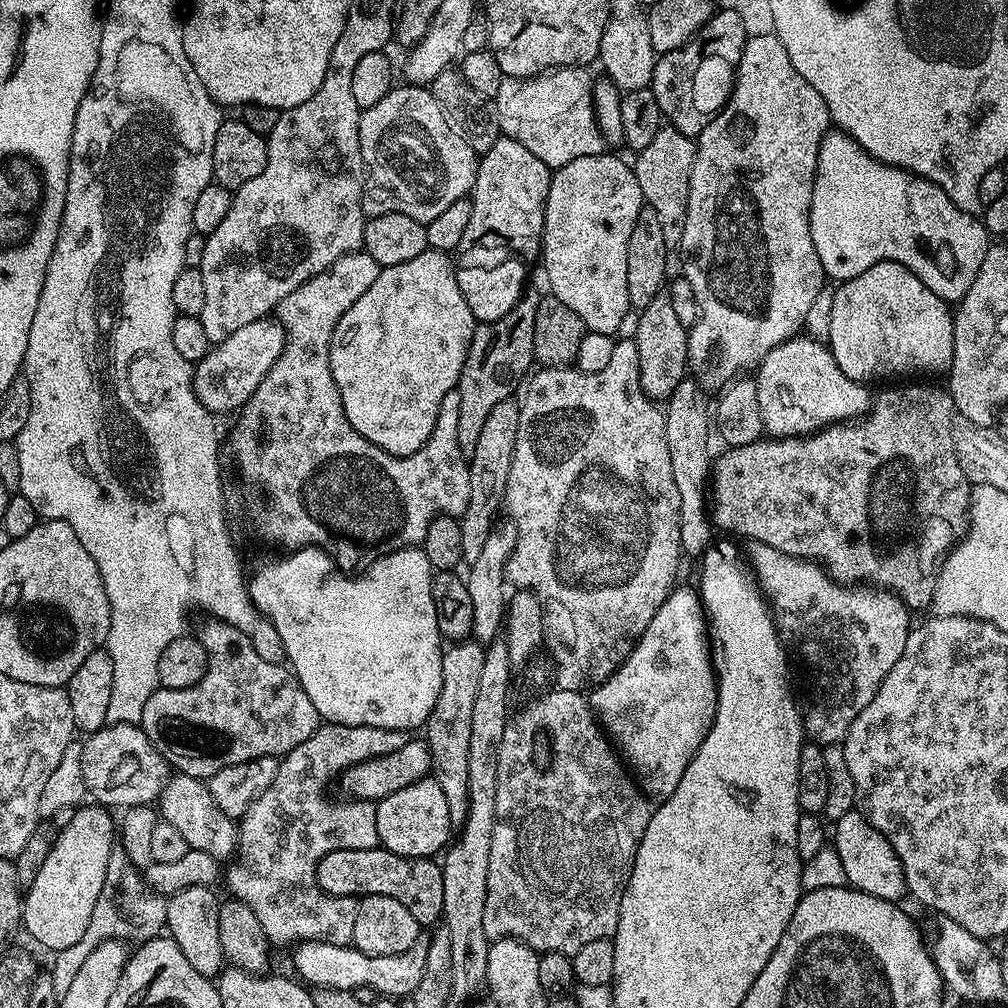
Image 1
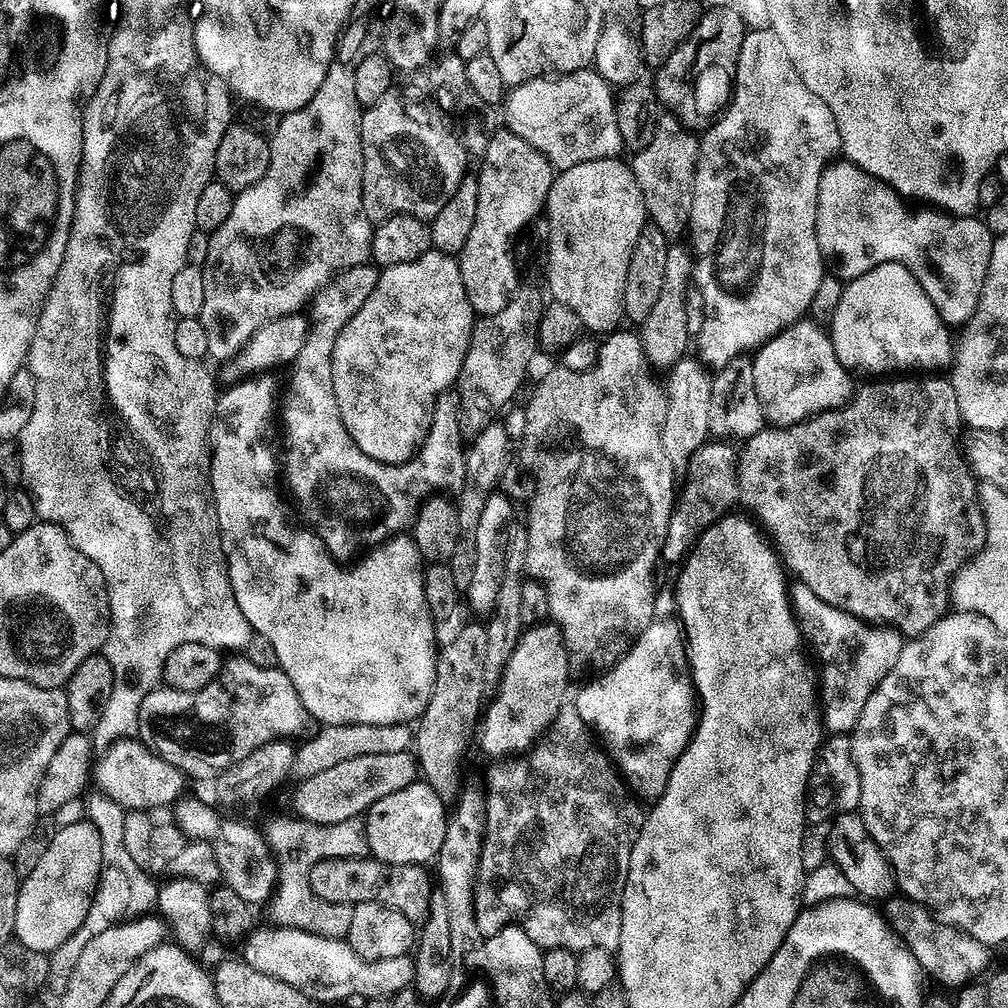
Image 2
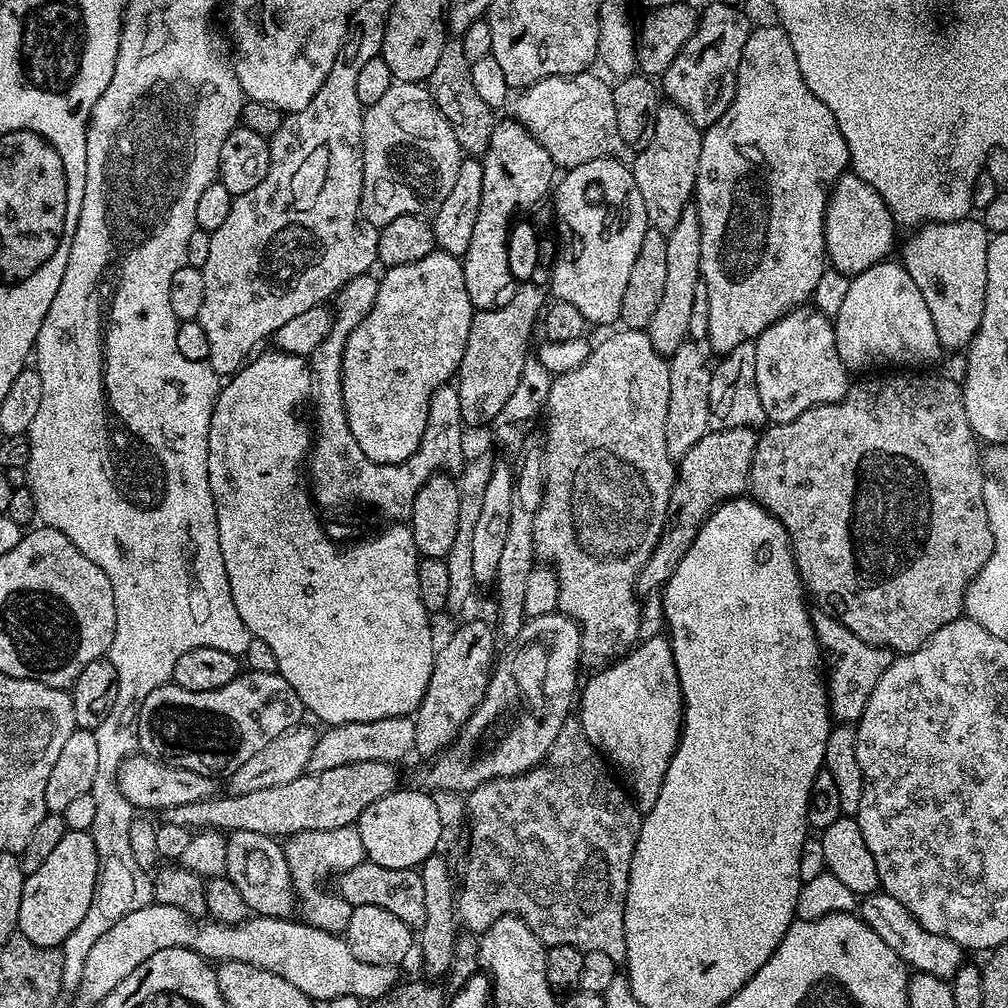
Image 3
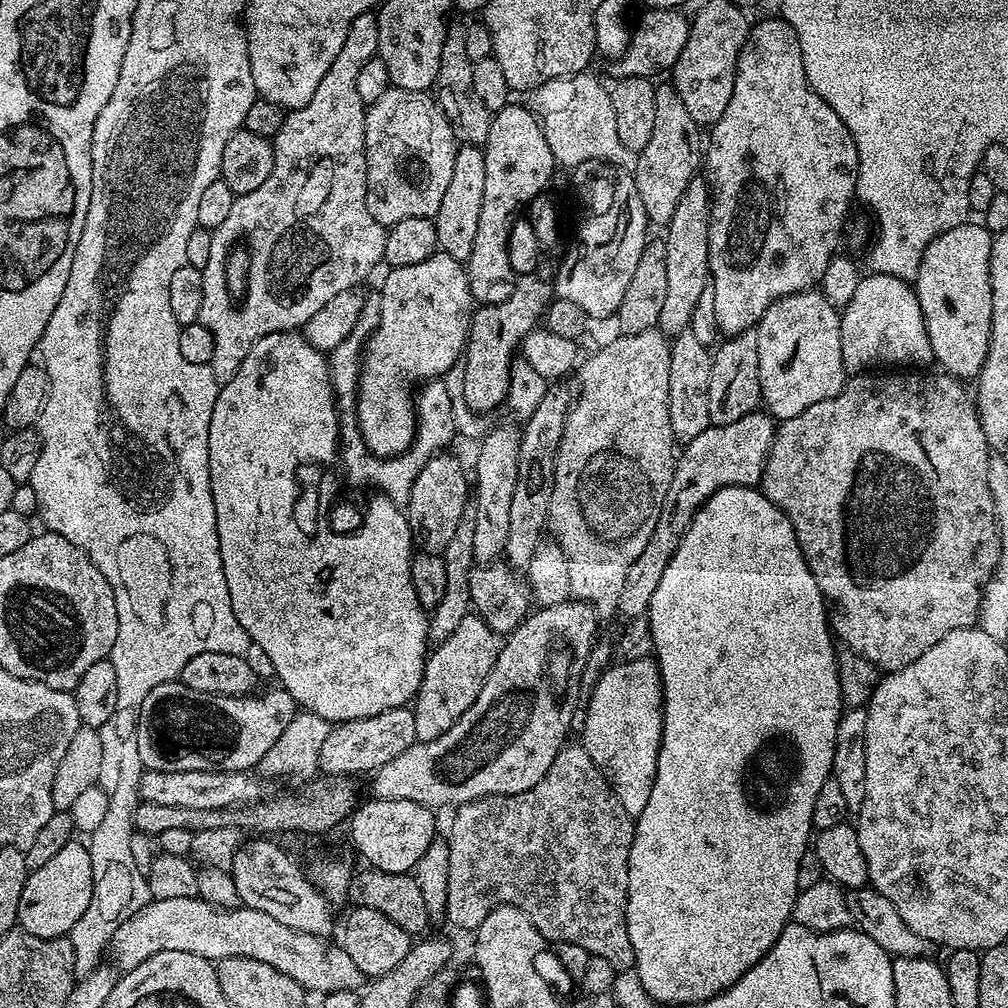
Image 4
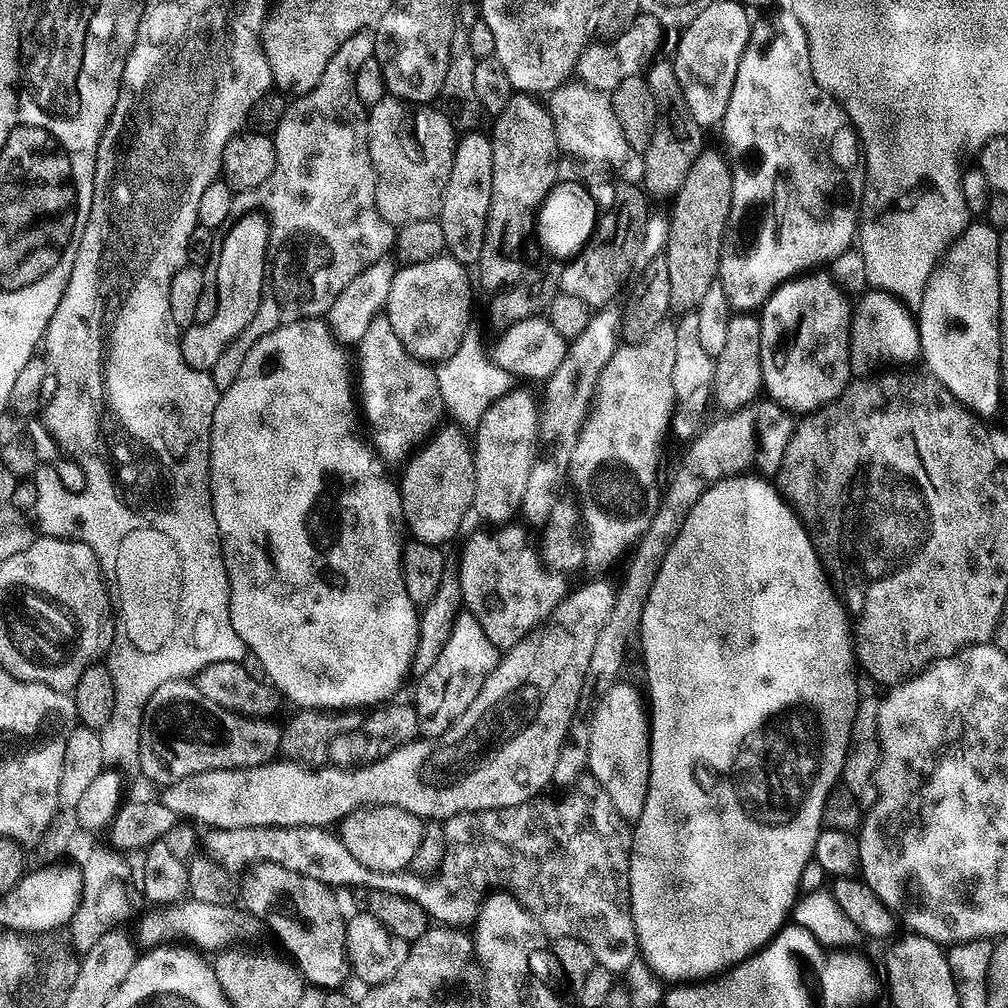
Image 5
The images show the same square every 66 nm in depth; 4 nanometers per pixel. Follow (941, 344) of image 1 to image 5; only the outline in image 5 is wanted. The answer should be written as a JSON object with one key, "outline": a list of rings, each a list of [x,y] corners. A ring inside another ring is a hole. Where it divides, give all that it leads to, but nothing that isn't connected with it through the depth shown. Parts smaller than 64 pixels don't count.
{"outline":[[[868,290],[857,300],[860,301],[855,301],[848,335],[848,361],[853,373],[871,373],[875,369],[872,367],[883,360],[888,366],[908,366],[911,365],[908,364],[911,360],[921,359],[920,325],[917,317],[900,297],[888,291]]]}

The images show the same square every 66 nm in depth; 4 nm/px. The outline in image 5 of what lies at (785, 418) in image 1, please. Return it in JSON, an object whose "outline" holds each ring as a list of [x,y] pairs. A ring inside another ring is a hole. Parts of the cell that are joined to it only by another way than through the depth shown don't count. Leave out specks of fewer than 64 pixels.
{"outline":[[[813,270],[807,274],[801,274],[793,279],[787,280],[784,284],[779,284],[770,294],[770,298],[765,302],[763,308],[759,309],[758,315],[762,326],[762,346],[760,347],[760,365],[762,366],[762,378],[764,379],[763,391],[767,399],[773,400],[776,404],[784,407],[784,411],[789,414],[807,414],[817,412],[819,408],[824,408],[830,402],[840,399],[840,395],[847,390],[854,373],[848,361],[848,335],[852,325],[853,305],[848,304],[849,297],[843,292],[831,275],[824,270]]]}

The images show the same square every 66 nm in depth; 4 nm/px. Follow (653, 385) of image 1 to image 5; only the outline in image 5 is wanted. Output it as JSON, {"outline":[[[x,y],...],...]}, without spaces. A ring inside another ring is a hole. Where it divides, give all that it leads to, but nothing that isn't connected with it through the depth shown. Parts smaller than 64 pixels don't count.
{"outline":[[[712,146],[705,147],[698,158],[694,158],[694,166],[690,166],[686,173],[686,182],[682,182],[671,204],[672,216],[667,217],[668,242],[662,255],[666,258],[666,266],[670,266],[670,309],[673,313],[683,314],[696,311],[707,288],[717,283],[720,275],[720,243],[724,241],[724,227],[732,205],[732,170],[728,166],[725,153],[715,152]]]}

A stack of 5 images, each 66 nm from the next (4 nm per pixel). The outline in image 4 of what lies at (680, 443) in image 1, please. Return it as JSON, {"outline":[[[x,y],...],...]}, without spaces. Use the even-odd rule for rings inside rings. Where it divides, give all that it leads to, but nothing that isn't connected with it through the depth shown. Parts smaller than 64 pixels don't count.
{"outline":[[[691,330],[679,332],[671,337],[670,343],[670,390],[668,405],[670,406],[670,430],[677,441],[687,442],[698,438],[702,430],[712,424],[710,418],[710,366],[713,353],[709,345],[698,342]]]}

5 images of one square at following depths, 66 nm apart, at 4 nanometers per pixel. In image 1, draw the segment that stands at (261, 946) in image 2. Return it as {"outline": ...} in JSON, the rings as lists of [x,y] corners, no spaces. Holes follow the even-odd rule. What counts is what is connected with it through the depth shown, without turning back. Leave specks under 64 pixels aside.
{"outline":[[[421,938],[410,946],[410,950],[402,950],[402,954],[386,954],[385,956],[367,956],[351,946],[343,948],[333,944],[322,944],[320,942],[306,942],[295,945],[292,956],[292,964],[296,967],[295,975],[299,977],[305,985],[317,988],[337,988],[338,990],[353,991],[358,987],[370,987],[376,994],[384,998],[404,998],[411,997],[413,990],[418,986],[422,979],[422,970],[426,970],[426,950],[428,940]]]}

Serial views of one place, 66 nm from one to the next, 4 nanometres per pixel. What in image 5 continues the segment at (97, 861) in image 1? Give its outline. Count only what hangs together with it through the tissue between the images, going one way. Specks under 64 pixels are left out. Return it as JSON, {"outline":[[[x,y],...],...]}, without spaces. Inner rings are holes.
{"outline":[[[57,862],[54,864],[46,864],[36,866],[25,871],[24,876],[12,889],[6,897],[7,903],[12,903],[13,916],[9,918],[7,927],[12,930],[27,930],[29,932],[51,932],[55,933],[56,928],[71,925],[72,916],[78,910],[80,899],[82,898],[82,890],[84,889],[84,873],[79,867],[76,868],[69,862]]]}

